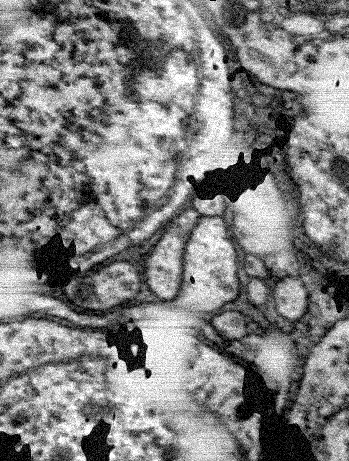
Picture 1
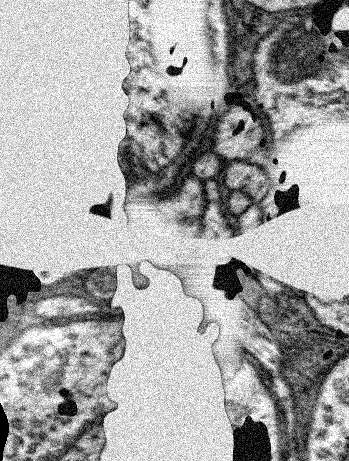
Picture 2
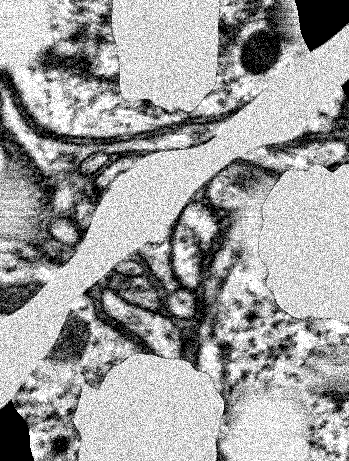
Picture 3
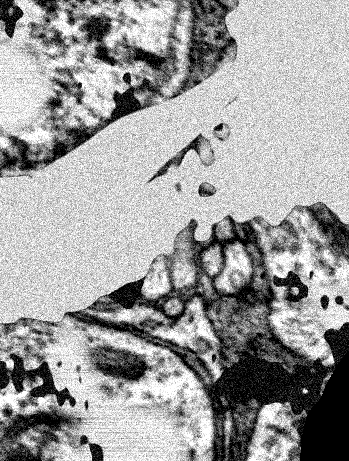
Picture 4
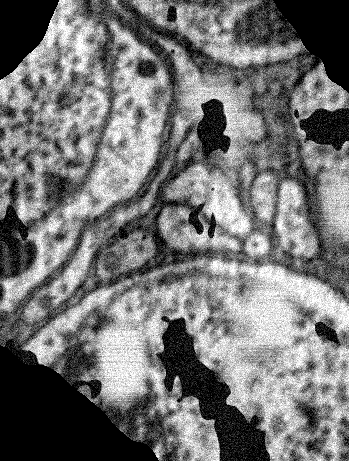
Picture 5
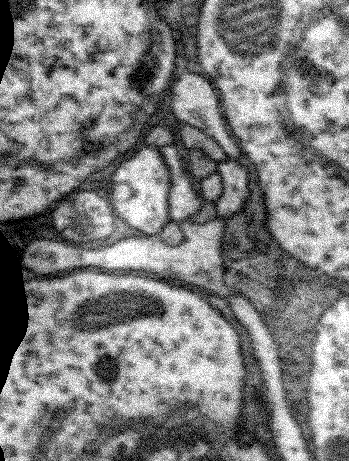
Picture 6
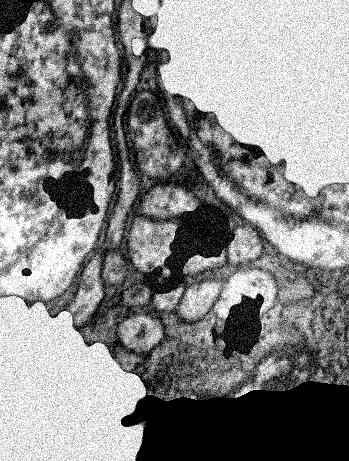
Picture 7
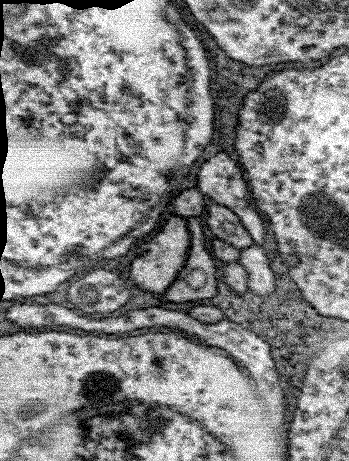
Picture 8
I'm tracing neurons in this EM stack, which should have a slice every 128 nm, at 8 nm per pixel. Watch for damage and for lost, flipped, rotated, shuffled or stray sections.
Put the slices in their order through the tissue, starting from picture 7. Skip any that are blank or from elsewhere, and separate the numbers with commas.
7, 1, 5, 3, 8, 2, 4, 6

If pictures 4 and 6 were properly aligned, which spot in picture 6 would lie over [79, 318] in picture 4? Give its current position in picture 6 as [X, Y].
[94, 271]

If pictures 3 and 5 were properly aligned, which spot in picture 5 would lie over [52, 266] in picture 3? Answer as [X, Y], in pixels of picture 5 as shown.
[285, 149]

